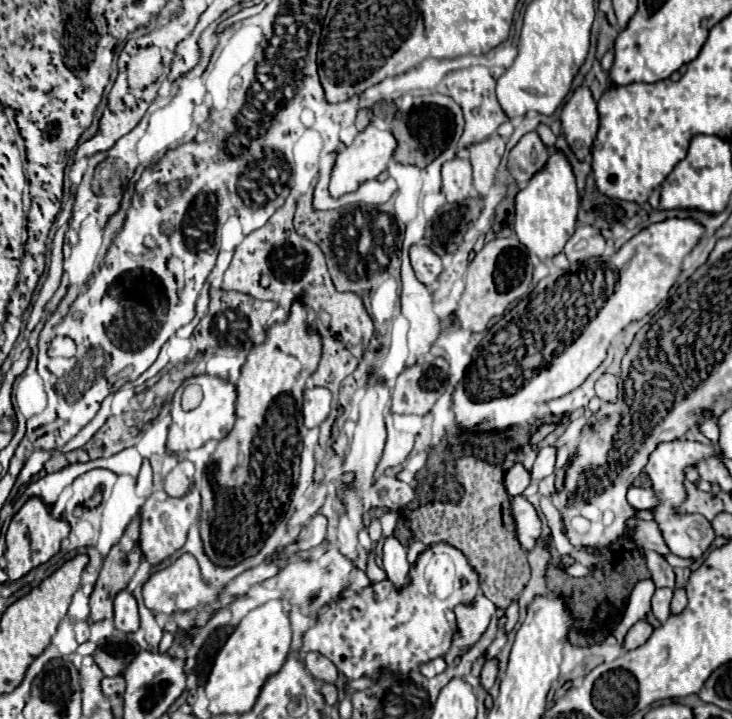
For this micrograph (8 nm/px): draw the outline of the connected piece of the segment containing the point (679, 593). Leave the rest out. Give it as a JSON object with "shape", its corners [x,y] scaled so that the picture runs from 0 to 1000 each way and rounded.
{"shape":[[[923,818],[921,821],[921,832],[918,832],[918,854],[926,854],[937,846],[937,821],[934,818]]]}

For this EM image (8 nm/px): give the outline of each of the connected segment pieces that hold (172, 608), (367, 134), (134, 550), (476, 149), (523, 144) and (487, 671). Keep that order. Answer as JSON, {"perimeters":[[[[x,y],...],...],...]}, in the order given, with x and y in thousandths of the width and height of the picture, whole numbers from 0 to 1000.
{"perimeters":[[[[249,771],[243,773],[232,787],[219,790],[216,796],[210,796],[194,815],[194,829],[199,843],[213,854],[213,851],[224,851],[224,854],[240,854],[240,851],[254,851],[254,848],[268,848],[270,843],[281,840],[281,837],[292,837],[295,834],[295,821],[290,815],[284,815],[276,807],[270,782],[262,771]]],[[[503,172],[495,184],[489,184],[484,189],[484,197],[478,203],[470,203],[467,209],[459,211],[459,223],[456,223],[456,234],[451,239],[451,273],[454,275],[464,275],[475,267],[484,267],[495,253],[516,248],[525,236],[530,223],[536,220],[538,209],[541,209],[541,192],[536,189],[536,184],[530,181],[516,181],[508,172]]],[[[189,718],[180,720],[180,726],[172,732],[167,748],[153,759],[148,773],[142,776],[134,809],[128,815],[128,823],[123,829],[123,862],[134,865],[142,860],[153,860],[153,837],[156,829],[175,815],[178,804],[189,793],[191,784],[191,723]]],[[[680,186],[667,189],[667,195],[645,200],[639,206],[645,236],[648,236],[648,259],[656,273],[664,273],[669,259],[675,256],[678,236],[689,209],[691,209],[691,195]]],[[[721,184],[694,214],[694,239],[705,250],[708,261],[716,261],[721,250],[746,228],[749,206],[740,200],[732,184]]],[[[669,915],[661,929],[658,929],[658,937],[656,937],[656,949],[664,960],[672,957],[672,951],[678,949],[678,940],[680,940],[680,915]]]]}

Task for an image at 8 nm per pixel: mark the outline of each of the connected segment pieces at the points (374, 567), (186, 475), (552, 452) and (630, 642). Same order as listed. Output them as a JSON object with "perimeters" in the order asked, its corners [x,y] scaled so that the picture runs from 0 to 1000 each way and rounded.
{"perimeters":[[[[508,754],[508,765],[503,768],[503,784],[500,784],[500,801],[508,807],[508,809],[519,809],[519,807],[527,807],[527,796],[514,784],[511,779],[511,768],[514,768],[514,757],[516,754]]],[[[251,637],[224,665],[224,684],[230,690],[246,693],[246,690],[251,690],[260,682],[260,676],[265,673],[265,668],[268,668],[265,665],[265,645]]],[[[743,620],[735,629],[735,637],[724,654],[724,665],[727,668],[740,668],[746,662],[751,662],[757,656],[757,640],[760,640],[760,623],[754,620]]],[[[883,862],[869,865],[869,868],[858,876],[858,882],[855,882],[855,887],[852,887],[852,896],[850,896],[852,907],[877,898],[877,896],[888,887],[888,882],[891,882],[891,871],[888,871]]]]}

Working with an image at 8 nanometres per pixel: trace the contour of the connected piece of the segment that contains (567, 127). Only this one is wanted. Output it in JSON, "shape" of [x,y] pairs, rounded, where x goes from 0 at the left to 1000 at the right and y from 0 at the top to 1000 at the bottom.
{"shape":[[[790,120],[768,150],[768,184],[790,220],[806,214],[817,184],[817,153],[803,120]]]}

